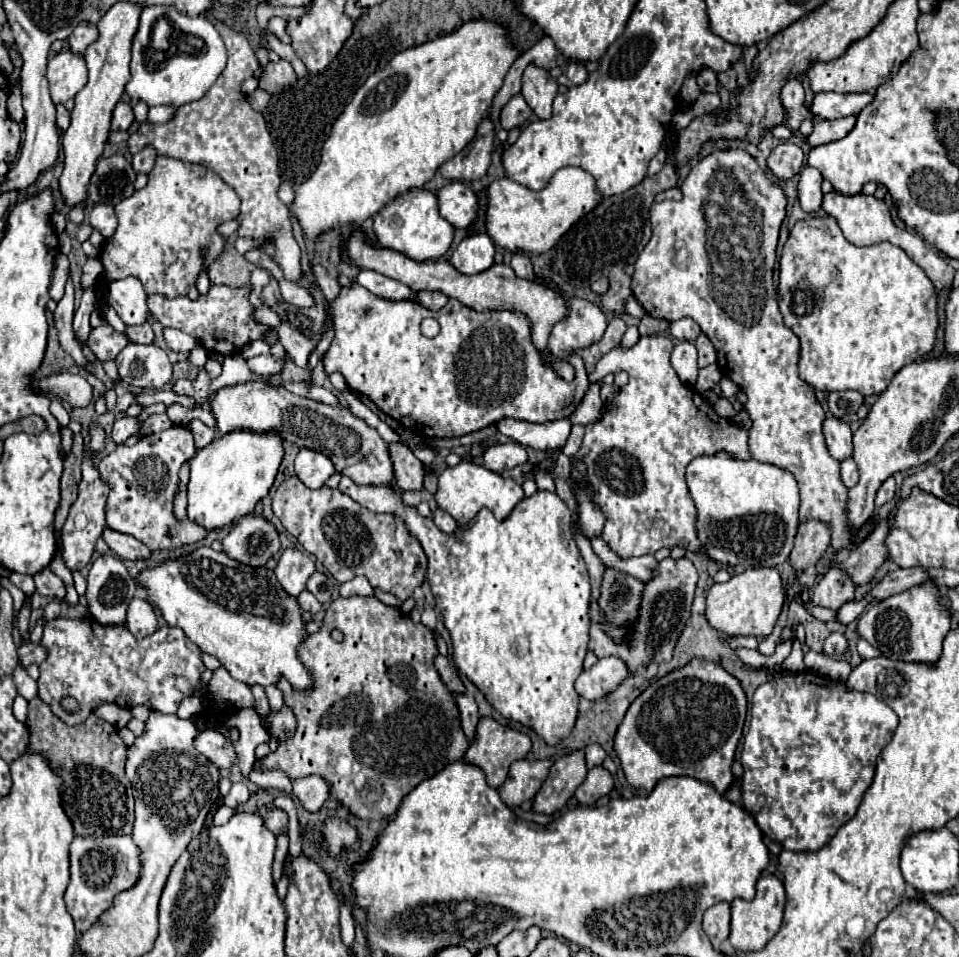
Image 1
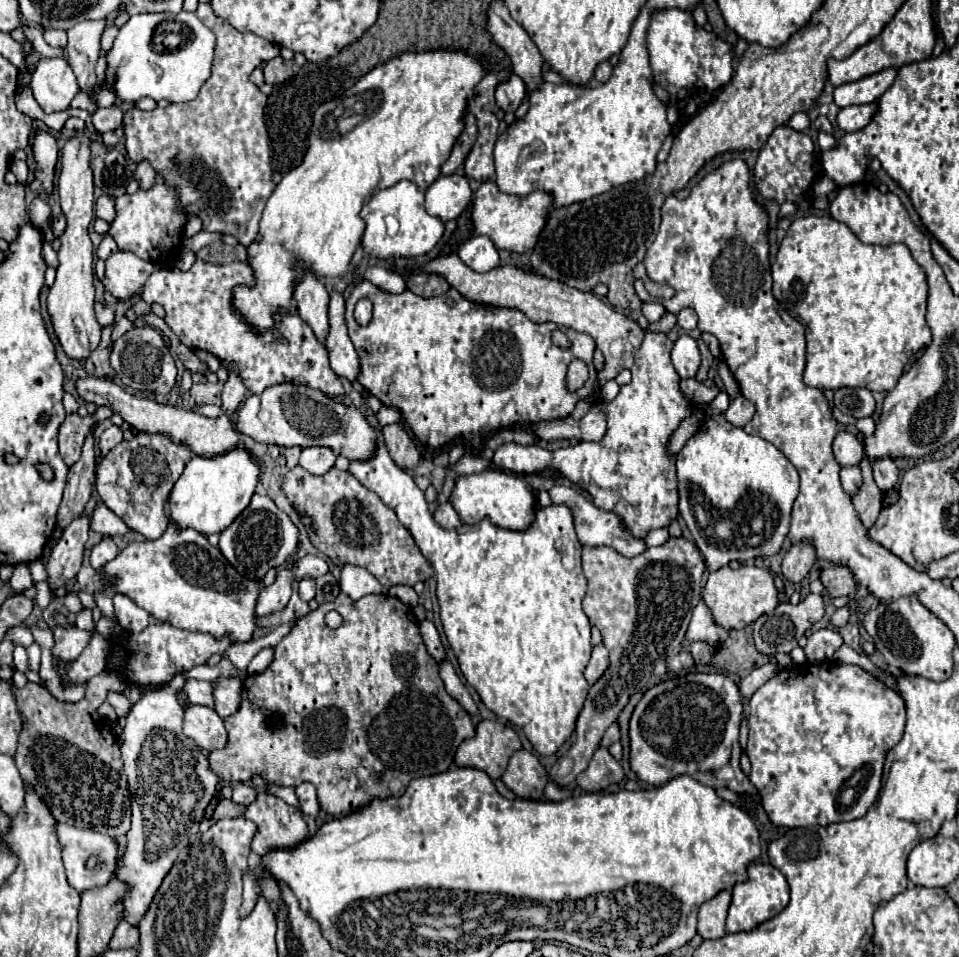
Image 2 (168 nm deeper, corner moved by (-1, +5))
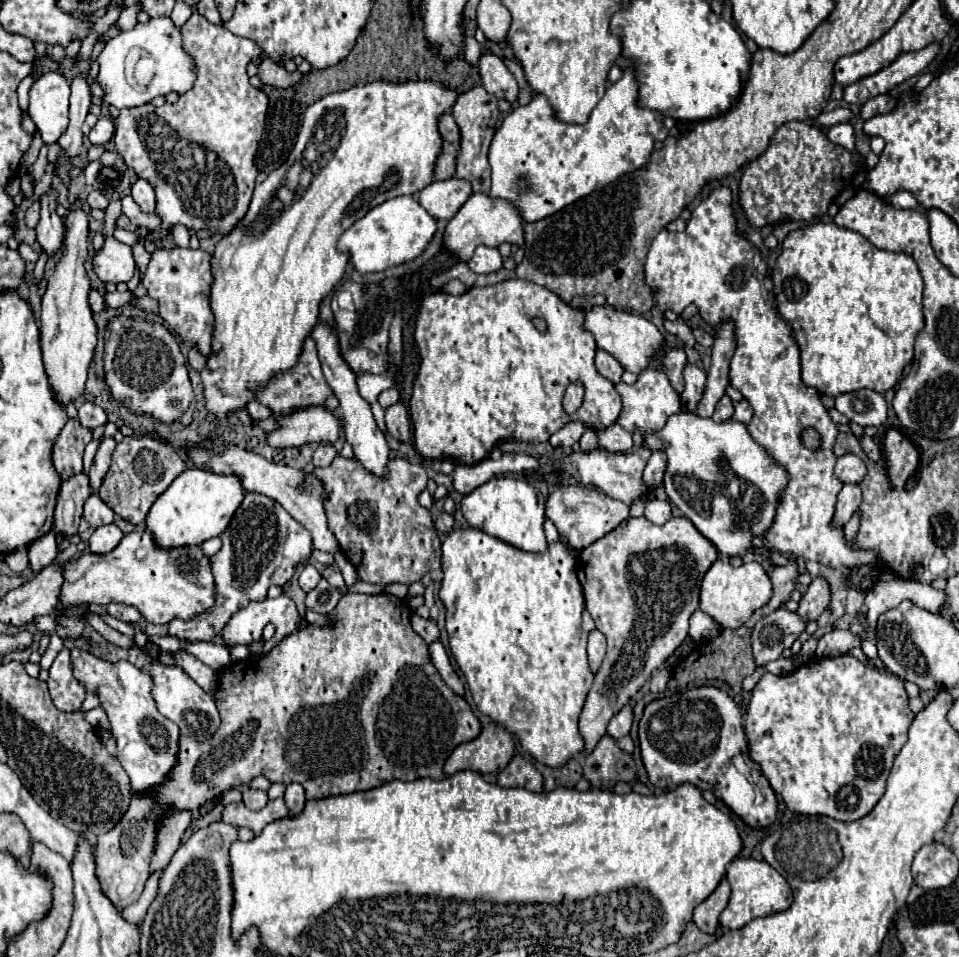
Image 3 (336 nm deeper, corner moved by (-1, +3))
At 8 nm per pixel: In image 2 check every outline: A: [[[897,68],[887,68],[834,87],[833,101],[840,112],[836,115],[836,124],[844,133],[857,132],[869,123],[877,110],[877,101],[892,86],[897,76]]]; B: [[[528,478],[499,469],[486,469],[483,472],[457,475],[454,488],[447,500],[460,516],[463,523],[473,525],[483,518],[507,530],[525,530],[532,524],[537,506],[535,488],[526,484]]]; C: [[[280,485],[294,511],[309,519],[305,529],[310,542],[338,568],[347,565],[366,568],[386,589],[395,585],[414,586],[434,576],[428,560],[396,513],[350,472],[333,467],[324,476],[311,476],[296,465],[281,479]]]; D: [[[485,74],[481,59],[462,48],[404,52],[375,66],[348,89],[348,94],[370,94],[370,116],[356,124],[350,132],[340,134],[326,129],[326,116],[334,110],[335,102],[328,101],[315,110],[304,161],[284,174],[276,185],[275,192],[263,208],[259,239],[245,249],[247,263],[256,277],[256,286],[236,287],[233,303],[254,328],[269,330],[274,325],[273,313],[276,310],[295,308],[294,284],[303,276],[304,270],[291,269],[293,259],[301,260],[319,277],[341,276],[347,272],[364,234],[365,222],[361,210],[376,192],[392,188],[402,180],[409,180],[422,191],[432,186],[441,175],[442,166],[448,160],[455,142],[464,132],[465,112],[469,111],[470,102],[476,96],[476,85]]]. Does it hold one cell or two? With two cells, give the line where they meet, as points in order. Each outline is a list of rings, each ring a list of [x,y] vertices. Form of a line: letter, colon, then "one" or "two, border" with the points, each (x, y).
A: two, border (876, 103), (847, 105), (840, 109)
B: one
C: one
D: one

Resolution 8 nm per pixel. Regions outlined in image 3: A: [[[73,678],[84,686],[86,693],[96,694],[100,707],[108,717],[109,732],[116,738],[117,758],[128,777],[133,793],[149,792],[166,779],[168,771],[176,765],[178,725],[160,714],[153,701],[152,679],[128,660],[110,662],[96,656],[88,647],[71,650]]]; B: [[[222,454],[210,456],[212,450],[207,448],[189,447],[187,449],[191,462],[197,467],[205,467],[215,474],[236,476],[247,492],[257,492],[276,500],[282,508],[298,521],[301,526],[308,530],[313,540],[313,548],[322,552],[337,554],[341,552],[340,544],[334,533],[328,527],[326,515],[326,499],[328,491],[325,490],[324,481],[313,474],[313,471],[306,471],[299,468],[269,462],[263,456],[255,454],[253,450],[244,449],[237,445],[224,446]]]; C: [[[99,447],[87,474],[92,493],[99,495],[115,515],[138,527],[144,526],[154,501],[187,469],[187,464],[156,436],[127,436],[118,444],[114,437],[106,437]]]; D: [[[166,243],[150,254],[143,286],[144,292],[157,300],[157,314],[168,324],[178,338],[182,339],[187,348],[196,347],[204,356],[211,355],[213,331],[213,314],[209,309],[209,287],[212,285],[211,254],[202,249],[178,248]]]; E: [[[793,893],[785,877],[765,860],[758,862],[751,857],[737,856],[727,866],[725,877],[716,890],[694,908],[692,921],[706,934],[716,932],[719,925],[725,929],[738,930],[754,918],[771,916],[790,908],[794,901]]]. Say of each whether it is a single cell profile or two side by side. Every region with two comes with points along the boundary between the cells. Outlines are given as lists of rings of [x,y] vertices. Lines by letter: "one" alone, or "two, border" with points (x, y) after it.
A: one
B: one
C: two, border (117, 444), (111, 454), (109, 467), (101, 481), (98, 490), (99, 494)
D: one
E: two, border (725, 876), (730, 887), (730, 894), (727, 904), (718, 917), (719, 924)

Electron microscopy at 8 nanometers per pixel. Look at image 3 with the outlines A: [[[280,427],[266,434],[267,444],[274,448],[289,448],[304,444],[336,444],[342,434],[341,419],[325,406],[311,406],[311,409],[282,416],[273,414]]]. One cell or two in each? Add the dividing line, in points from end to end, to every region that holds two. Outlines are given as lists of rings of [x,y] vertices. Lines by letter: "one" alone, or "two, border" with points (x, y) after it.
A: one

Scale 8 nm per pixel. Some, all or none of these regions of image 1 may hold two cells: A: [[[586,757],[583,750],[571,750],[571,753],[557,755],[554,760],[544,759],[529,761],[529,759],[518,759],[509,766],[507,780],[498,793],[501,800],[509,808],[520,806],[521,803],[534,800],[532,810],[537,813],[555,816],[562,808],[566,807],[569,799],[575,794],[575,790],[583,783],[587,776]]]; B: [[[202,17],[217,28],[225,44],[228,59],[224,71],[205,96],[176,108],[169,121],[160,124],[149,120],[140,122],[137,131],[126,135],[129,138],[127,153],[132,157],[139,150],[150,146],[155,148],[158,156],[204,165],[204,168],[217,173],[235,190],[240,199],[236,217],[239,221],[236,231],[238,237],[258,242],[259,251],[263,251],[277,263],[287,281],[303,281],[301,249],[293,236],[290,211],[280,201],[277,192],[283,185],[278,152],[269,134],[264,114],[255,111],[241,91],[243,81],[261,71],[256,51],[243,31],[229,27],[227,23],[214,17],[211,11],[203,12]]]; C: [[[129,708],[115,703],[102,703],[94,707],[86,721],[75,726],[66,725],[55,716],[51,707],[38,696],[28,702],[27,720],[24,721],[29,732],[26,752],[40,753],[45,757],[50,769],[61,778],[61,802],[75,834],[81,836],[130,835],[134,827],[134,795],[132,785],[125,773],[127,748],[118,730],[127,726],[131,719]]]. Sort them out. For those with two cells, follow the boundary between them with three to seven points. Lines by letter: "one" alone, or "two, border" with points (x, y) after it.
A: two, border (552, 760), (548, 774), (535, 793), (534, 799)
B: one
C: two, border (91, 712), (110, 722), (118, 729)

